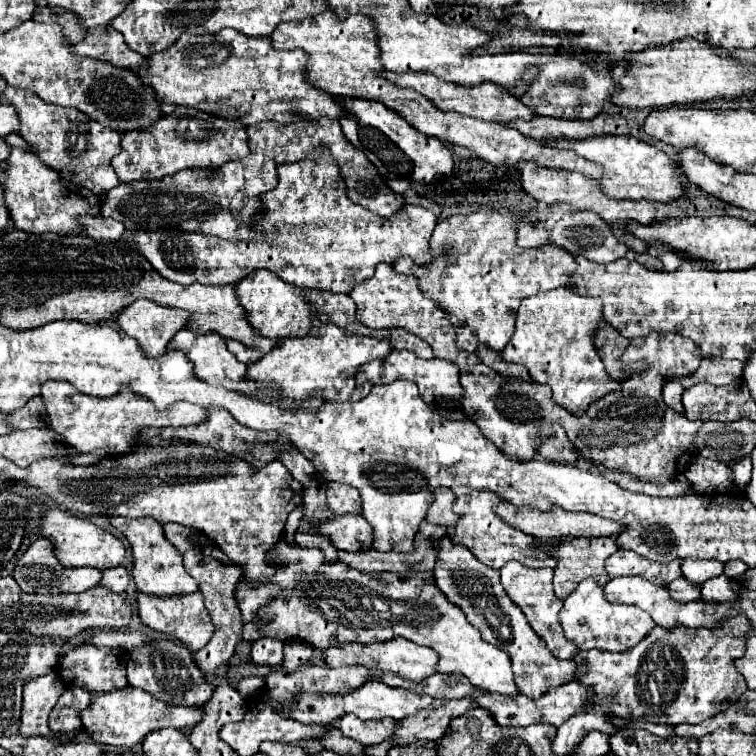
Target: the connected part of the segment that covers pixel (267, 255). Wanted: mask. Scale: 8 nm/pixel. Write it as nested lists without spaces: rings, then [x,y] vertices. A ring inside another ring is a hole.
[[[315,151],[303,161],[279,165],[279,185],[261,195],[261,201],[265,213],[255,217],[255,225],[267,231],[265,240],[235,243],[187,233],[187,241],[147,241],[139,245],[139,251],[159,275],[185,287],[195,281],[237,285],[251,271],[265,267],[295,287],[335,293],[349,293],[383,261],[395,263],[401,257],[411,257],[417,265],[433,261],[429,237],[437,225],[435,213],[421,205],[405,205],[403,211],[385,219],[351,203],[329,151]]]

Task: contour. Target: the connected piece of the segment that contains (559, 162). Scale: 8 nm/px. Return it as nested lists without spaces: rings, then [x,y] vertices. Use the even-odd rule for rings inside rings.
[[[323,11],[319,15],[313,15],[313,19],[305,19],[301,23],[281,23],[271,35],[273,47],[275,49],[303,49],[309,55],[307,63],[307,77],[311,79],[313,85],[319,89],[333,93],[333,95],[343,95],[343,97],[359,97],[359,99],[371,99],[387,105],[389,109],[397,111],[403,115],[403,119],[413,125],[417,131],[437,137],[461,147],[467,147],[477,153],[479,159],[495,165],[495,167],[513,167],[521,161],[533,161],[541,167],[549,169],[569,169],[583,173],[593,179],[601,179],[603,171],[601,165],[581,159],[573,151],[561,151],[549,145],[543,145],[535,139],[529,139],[527,135],[517,133],[517,129],[507,127],[503,123],[487,123],[479,121],[455,111],[441,111],[429,103],[421,93],[413,89],[403,89],[395,83],[389,83],[389,79],[381,77],[385,71],[381,65],[381,51],[379,51],[379,39],[375,31],[373,19],[367,15],[349,15],[347,19],[337,17],[333,11]]]

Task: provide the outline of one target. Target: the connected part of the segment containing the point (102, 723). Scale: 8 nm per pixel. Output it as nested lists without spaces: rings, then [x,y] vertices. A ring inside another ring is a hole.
[[[123,687],[117,691],[107,691],[107,693],[99,693],[99,697],[95,697],[91,701],[89,707],[85,707],[85,711],[81,711],[81,723],[85,727],[85,731],[91,735],[91,739],[99,745],[113,745],[113,747],[121,747],[121,749],[131,749],[135,745],[139,745],[143,741],[143,737],[151,731],[163,729],[163,727],[187,727],[187,725],[195,725],[197,721],[201,721],[203,711],[201,707],[173,707],[167,705],[163,701],[153,699],[151,695],[147,695],[141,689],[135,687]]]

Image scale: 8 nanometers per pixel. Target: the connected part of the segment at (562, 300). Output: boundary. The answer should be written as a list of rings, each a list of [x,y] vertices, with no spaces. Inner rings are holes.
[[[557,287],[547,293],[527,297],[517,313],[515,333],[501,357],[507,363],[519,363],[529,369],[533,381],[547,383],[553,391],[553,399],[573,415],[581,415],[589,403],[599,397],[619,391],[621,383],[605,371],[601,357],[597,355],[593,335],[599,331],[601,299],[583,297],[567,287]]]

